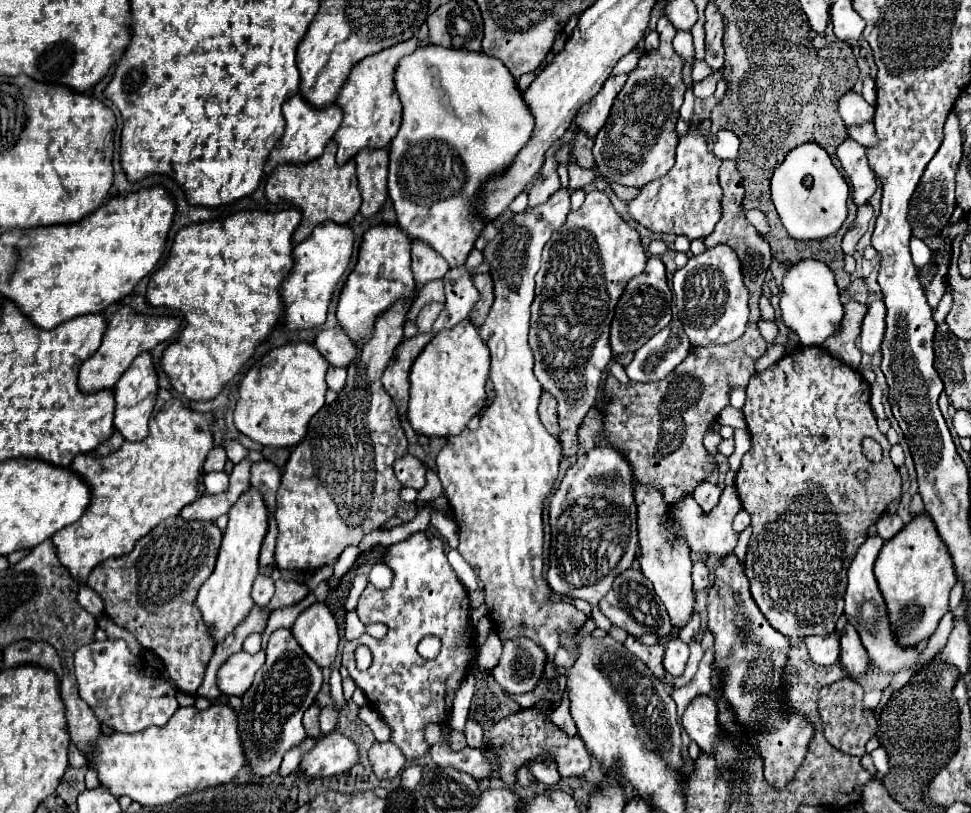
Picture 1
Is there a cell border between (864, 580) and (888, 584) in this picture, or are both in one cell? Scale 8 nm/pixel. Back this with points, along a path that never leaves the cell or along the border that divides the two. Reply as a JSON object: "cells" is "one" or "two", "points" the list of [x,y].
{"cells":"two","points":[[884,541],[874,565],[874,575],[887,607],[890,627],[894,637],[904,649],[912,648],[913,646],[917,647]]}

